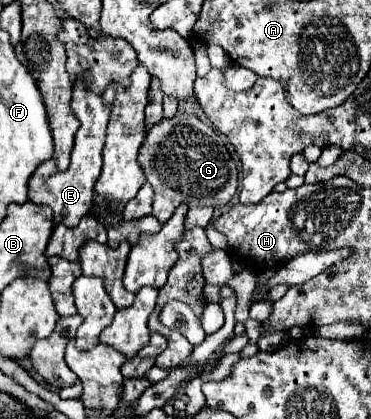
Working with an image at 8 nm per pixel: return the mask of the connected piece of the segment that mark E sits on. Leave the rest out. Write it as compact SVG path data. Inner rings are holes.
M77 78L75 88L73 88L73 112L79 118L81 126L75 138L75 146L71 150L71 164L65 172L57 170L55 160L51 158L49 162L43 162L37 166L33 176L29 178L29 200L47 204L53 210L53 220L63 222L65 226L77 226L81 216L89 214L91 202L93 202L93 186L101 174L101 150L105 142L105 128L109 122L111 106L103 102L103 96L93 92L83 84L81 78Z

